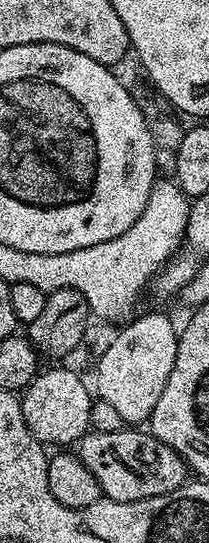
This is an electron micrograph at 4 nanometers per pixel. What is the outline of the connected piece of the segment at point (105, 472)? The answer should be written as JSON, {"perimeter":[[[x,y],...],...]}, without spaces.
{"perimeter":[[[124,429],[117,433],[88,430],[77,444],[77,454],[85,469],[97,477],[100,492],[113,501],[161,497],[173,493],[173,489],[182,487],[189,479],[186,461],[147,429]]]}

